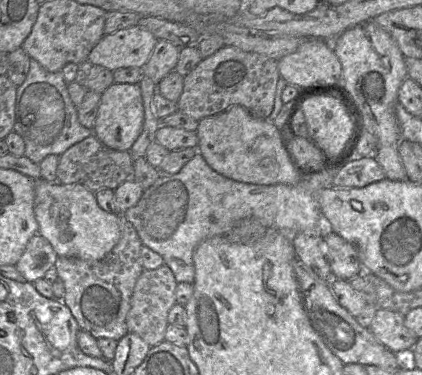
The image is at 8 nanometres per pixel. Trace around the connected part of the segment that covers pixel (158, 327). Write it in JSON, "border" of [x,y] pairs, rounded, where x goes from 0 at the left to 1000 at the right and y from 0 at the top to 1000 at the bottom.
{"border":[[[386,704],[365,720],[341,720],[327,741],[310,792],[308,827],[299,845],[306,888],[320,888],[353,923],[391,909],[403,824],[419,808],[415,773],[422,752],[400,709]]]}

